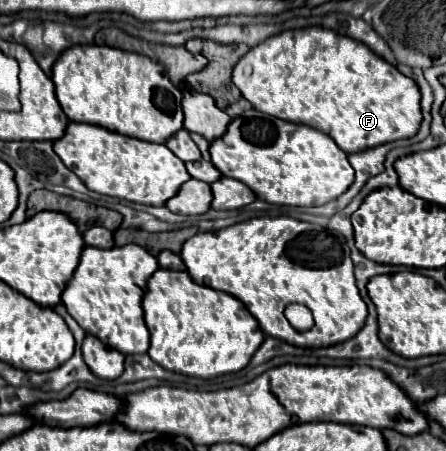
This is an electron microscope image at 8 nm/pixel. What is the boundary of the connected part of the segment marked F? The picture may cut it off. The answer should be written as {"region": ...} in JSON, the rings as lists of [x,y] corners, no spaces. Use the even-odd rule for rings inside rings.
{"region":[[[322,27],[288,29],[252,47],[234,67],[234,85],[266,115],[328,133],[344,153],[414,137],[420,129],[418,85],[360,41]]]}

